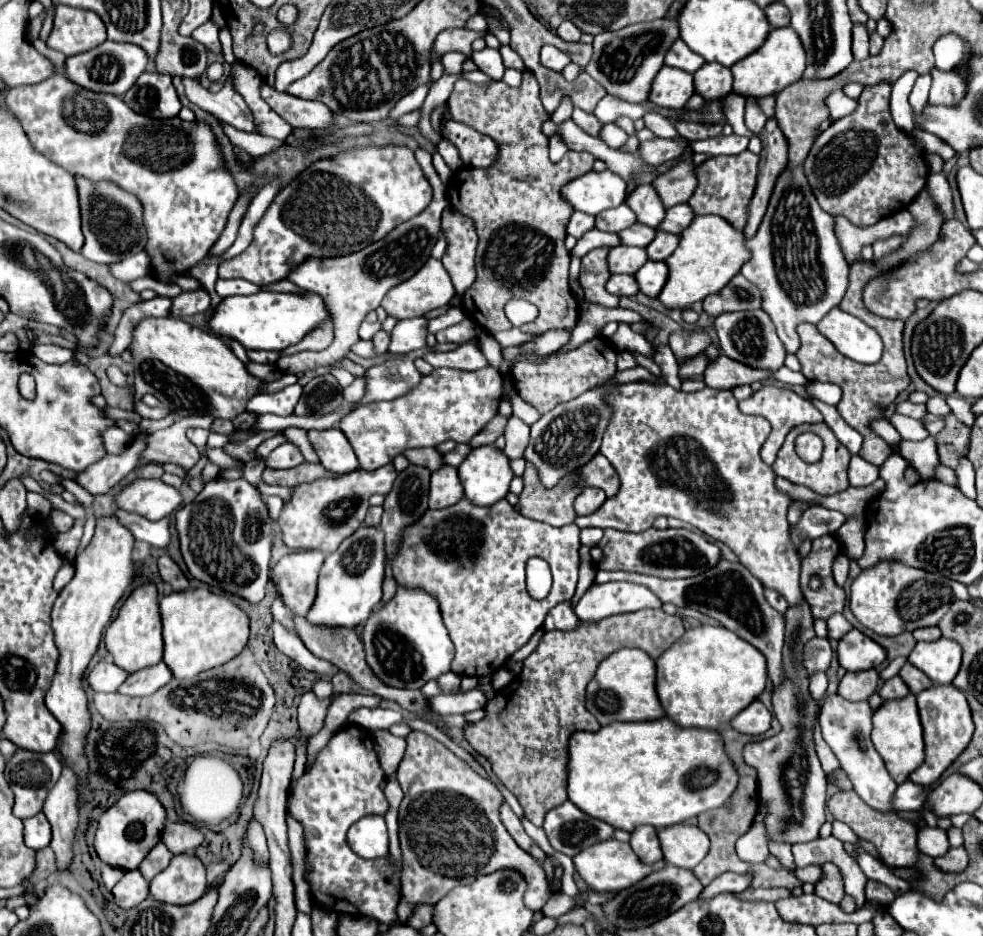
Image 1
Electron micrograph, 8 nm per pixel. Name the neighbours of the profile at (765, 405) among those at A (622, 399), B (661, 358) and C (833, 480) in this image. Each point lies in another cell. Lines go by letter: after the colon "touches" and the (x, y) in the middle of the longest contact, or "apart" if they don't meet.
A: touches (768, 434)
B: apart
C: touches (789, 431)

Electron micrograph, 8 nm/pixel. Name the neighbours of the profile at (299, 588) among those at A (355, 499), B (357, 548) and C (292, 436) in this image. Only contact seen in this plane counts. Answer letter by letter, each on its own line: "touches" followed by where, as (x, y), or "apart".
A: touches (310, 549)
B: touches (316, 585)
C: apart

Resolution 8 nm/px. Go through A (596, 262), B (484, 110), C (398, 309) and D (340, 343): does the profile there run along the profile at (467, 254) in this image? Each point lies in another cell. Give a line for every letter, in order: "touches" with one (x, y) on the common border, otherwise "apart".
A: apart
B: touches (476, 244)
C: touches (448, 275)
D: touches (441, 217)

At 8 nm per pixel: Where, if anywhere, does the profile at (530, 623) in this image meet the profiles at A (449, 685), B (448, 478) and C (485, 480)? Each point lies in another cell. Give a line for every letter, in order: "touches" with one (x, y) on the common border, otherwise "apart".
A: touches (455, 673)
B: touches (446, 507)
C: touches (481, 505)

